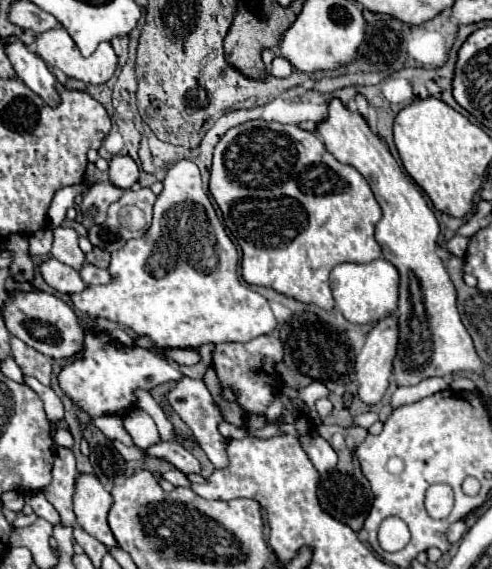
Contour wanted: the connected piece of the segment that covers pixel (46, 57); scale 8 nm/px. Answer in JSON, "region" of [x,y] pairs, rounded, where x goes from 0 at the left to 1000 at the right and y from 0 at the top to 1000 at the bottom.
{"region":[[[116,44],[116,47],[108,47],[108,51],[91,54],[91,58],[83,58],[83,62],[75,65],[71,79],[75,79],[71,93],[75,93],[96,114],[116,118],[116,121],[124,121],[136,135],[152,135],[152,139],[173,142],[173,146],[205,149],[205,146],[213,146],[213,142],[222,142],[222,139],[230,135],[234,118],[238,118],[238,97],[234,97],[230,79],[226,79],[222,72],[209,72],[189,97],[169,100],[169,97],[161,93],[152,72],[140,65],[140,58],[136,58],[124,44]]]}

